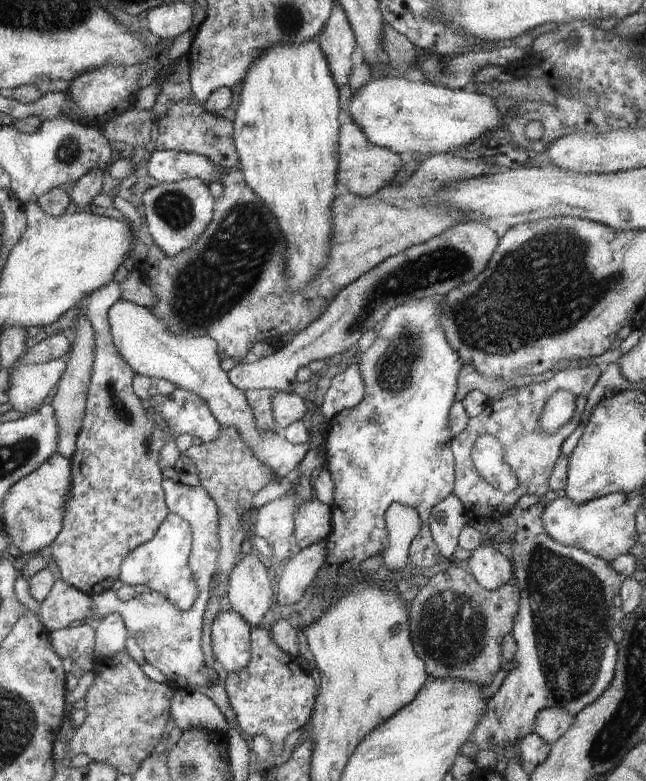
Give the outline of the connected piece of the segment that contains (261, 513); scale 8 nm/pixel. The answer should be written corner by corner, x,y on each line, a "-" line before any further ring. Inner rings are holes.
318,447
315,450
309,450
302,459
302,462
300,462
297,475
295,475
297,485
294,485
294,488
292,488
288,494
284,494
284,498
272,500
256,510
256,522
254,522
253,525
255,534
268,542
273,554
276,555
281,562
286,562
290,555
289,541
292,534
294,534
296,510
298,510
298,506
300,506
302,500
312,500
314,496
313,488
310,487
310,475
314,469
323,467
324,461
324,450

